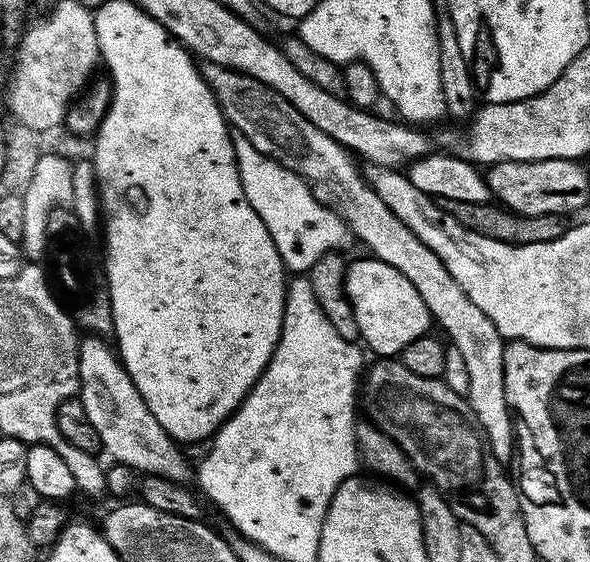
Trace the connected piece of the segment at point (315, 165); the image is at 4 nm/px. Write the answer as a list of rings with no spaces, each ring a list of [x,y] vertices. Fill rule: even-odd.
[[[203,63],[200,71],[218,99],[226,123],[235,133],[248,138],[260,154],[271,156],[278,164],[301,176],[323,201],[342,204],[340,215],[346,227],[356,240],[358,236],[360,243],[370,247],[369,255],[388,262],[388,266],[400,270],[400,274],[416,286],[416,291],[428,306],[433,323],[446,331],[445,339],[458,351],[460,358],[464,358],[464,366],[468,370],[465,397],[488,438],[494,457],[503,462],[509,461],[509,456],[511,459],[516,452],[516,425],[504,394],[506,344],[488,314],[484,314],[484,310],[480,310],[480,306],[476,306],[476,302],[460,290],[460,282],[448,274],[444,262],[440,262],[440,258],[436,258],[436,254],[432,254],[432,250],[428,250],[428,246],[424,246],[424,242],[420,242],[420,238],[416,238],[416,234],[412,234],[412,230],[408,230],[408,226],[404,226],[404,222],[400,222],[388,206],[384,206],[384,198],[372,190],[363,169],[354,165],[355,157],[345,146],[324,134],[324,130],[316,130],[316,126],[308,122],[308,118],[304,118],[304,114],[300,114],[288,98],[264,86],[264,82],[219,64]]]

